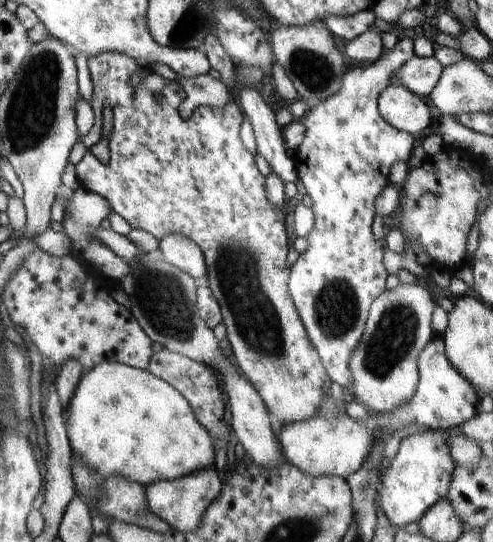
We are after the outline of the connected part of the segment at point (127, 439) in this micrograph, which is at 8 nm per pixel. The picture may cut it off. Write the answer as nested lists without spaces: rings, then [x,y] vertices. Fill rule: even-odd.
[[[105,362],[92,367],[90,370],[85,371],[81,376],[75,391],[68,401],[65,409],[65,416],[66,432],[72,449],[72,454],[79,462],[85,464],[90,470],[96,471],[103,481],[107,478],[112,478],[113,476],[121,476],[131,482],[147,487],[161,480],[179,479],[184,475],[189,475],[197,470],[207,469],[209,466],[214,465],[215,452],[213,437],[205,427],[197,421],[189,402],[183,395],[181,395],[181,393],[179,393],[179,391],[177,391],[177,389],[172,385],[169,385],[166,381],[163,381],[160,377],[153,375],[148,369],[140,370],[133,366],[120,364],[119,362]]]

